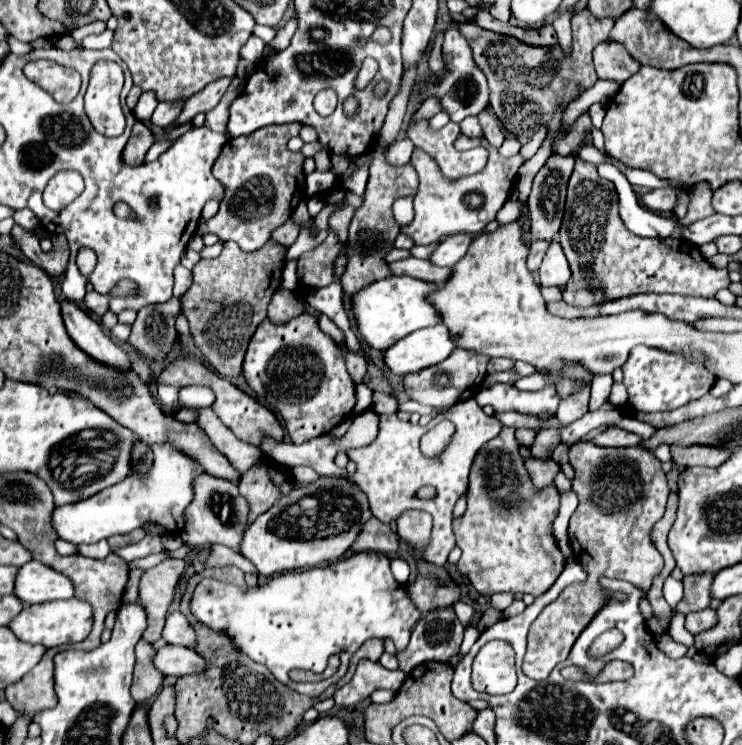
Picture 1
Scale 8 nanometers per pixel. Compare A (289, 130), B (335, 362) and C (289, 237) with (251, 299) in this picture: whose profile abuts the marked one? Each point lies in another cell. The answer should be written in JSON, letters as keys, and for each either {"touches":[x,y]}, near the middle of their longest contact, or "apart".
{"A":{"touches":[245,250]},"B":{"touches":[248,343]},"C":{"touches":[278,243]}}

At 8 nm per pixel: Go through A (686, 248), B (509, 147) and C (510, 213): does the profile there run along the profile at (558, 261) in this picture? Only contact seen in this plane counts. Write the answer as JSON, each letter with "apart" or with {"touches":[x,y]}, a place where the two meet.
{"A":{"touches":[566,258]},"B":"apart","C":"apart"}

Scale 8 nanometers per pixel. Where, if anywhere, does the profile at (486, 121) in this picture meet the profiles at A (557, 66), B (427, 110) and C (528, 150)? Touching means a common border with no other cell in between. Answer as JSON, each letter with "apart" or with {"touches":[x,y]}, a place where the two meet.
{"A":{"touches":[499,120]},"B":"apart","C":"apart"}

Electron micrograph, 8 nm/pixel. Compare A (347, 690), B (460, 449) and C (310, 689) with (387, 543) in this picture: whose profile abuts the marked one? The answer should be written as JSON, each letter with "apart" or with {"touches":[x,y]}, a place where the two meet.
{"A":"apart","B":{"touches":[380,521]},"C":{"touches":[371,550]}}

